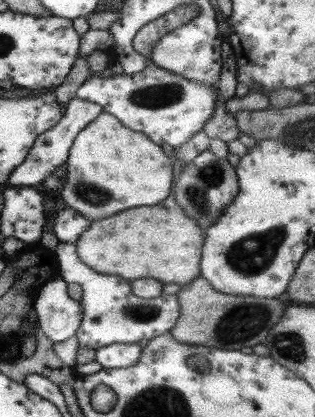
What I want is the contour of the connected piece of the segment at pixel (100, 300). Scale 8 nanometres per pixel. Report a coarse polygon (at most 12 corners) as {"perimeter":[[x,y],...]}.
{"perimeter":[[59,242],[60,276],[83,288],[79,348],[173,330],[177,294],[142,299],[131,280],[85,265]]}

